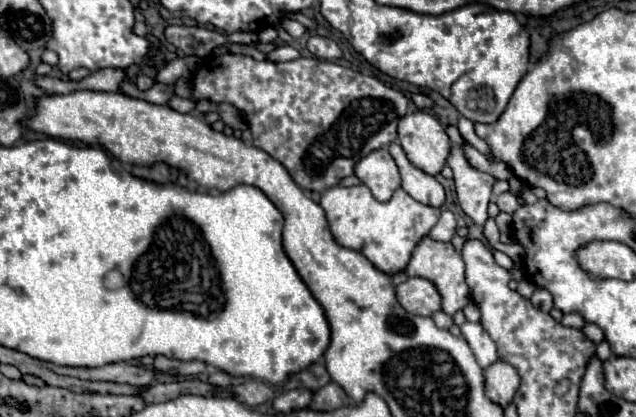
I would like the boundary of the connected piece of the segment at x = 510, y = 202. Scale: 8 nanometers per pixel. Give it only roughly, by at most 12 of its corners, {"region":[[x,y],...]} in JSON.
{"region":[[511,192],[495,196],[501,212],[513,214],[519,208]]}

